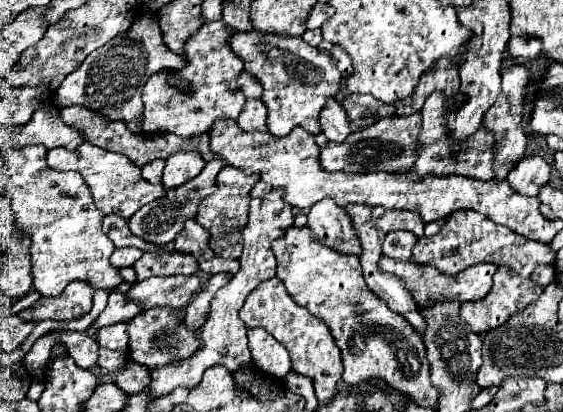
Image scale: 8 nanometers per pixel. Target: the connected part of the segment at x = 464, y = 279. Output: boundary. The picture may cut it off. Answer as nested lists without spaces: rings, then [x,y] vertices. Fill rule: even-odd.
[[[382,257],[380,259],[380,269],[386,273],[394,273],[396,277],[400,277],[406,287],[410,289],[412,297],[416,299],[416,303],[422,303],[422,307],[430,307],[430,303],[438,303],[438,301],[478,301],[482,297],[488,295],[490,287],[492,287],[492,275],[496,273],[496,265],[492,263],[480,263],[474,267],[468,267],[464,271],[460,271],[458,275],[444,275],[440,273],[436,267],[430,265],[414,265],[414,263],[404,263],[404,261],[396,261],[390,257]]]

